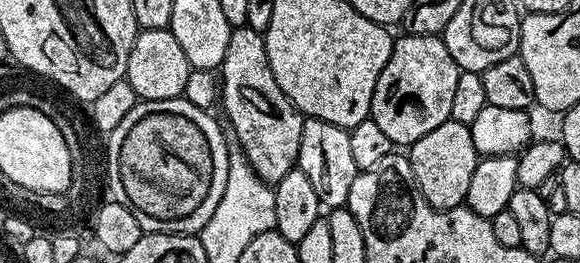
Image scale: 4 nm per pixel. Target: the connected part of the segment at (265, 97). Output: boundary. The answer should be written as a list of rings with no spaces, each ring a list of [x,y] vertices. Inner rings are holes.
[[[245,26],[231,31],[220,69],[220,108],[226,111],[225,123],[228,128],[230,123],[238,139],[237,147],[261,180],[273,186],[295,168],[304,117],[286,97],[284,90],[280,90],[276,74],[272,74],[263,33]]]

